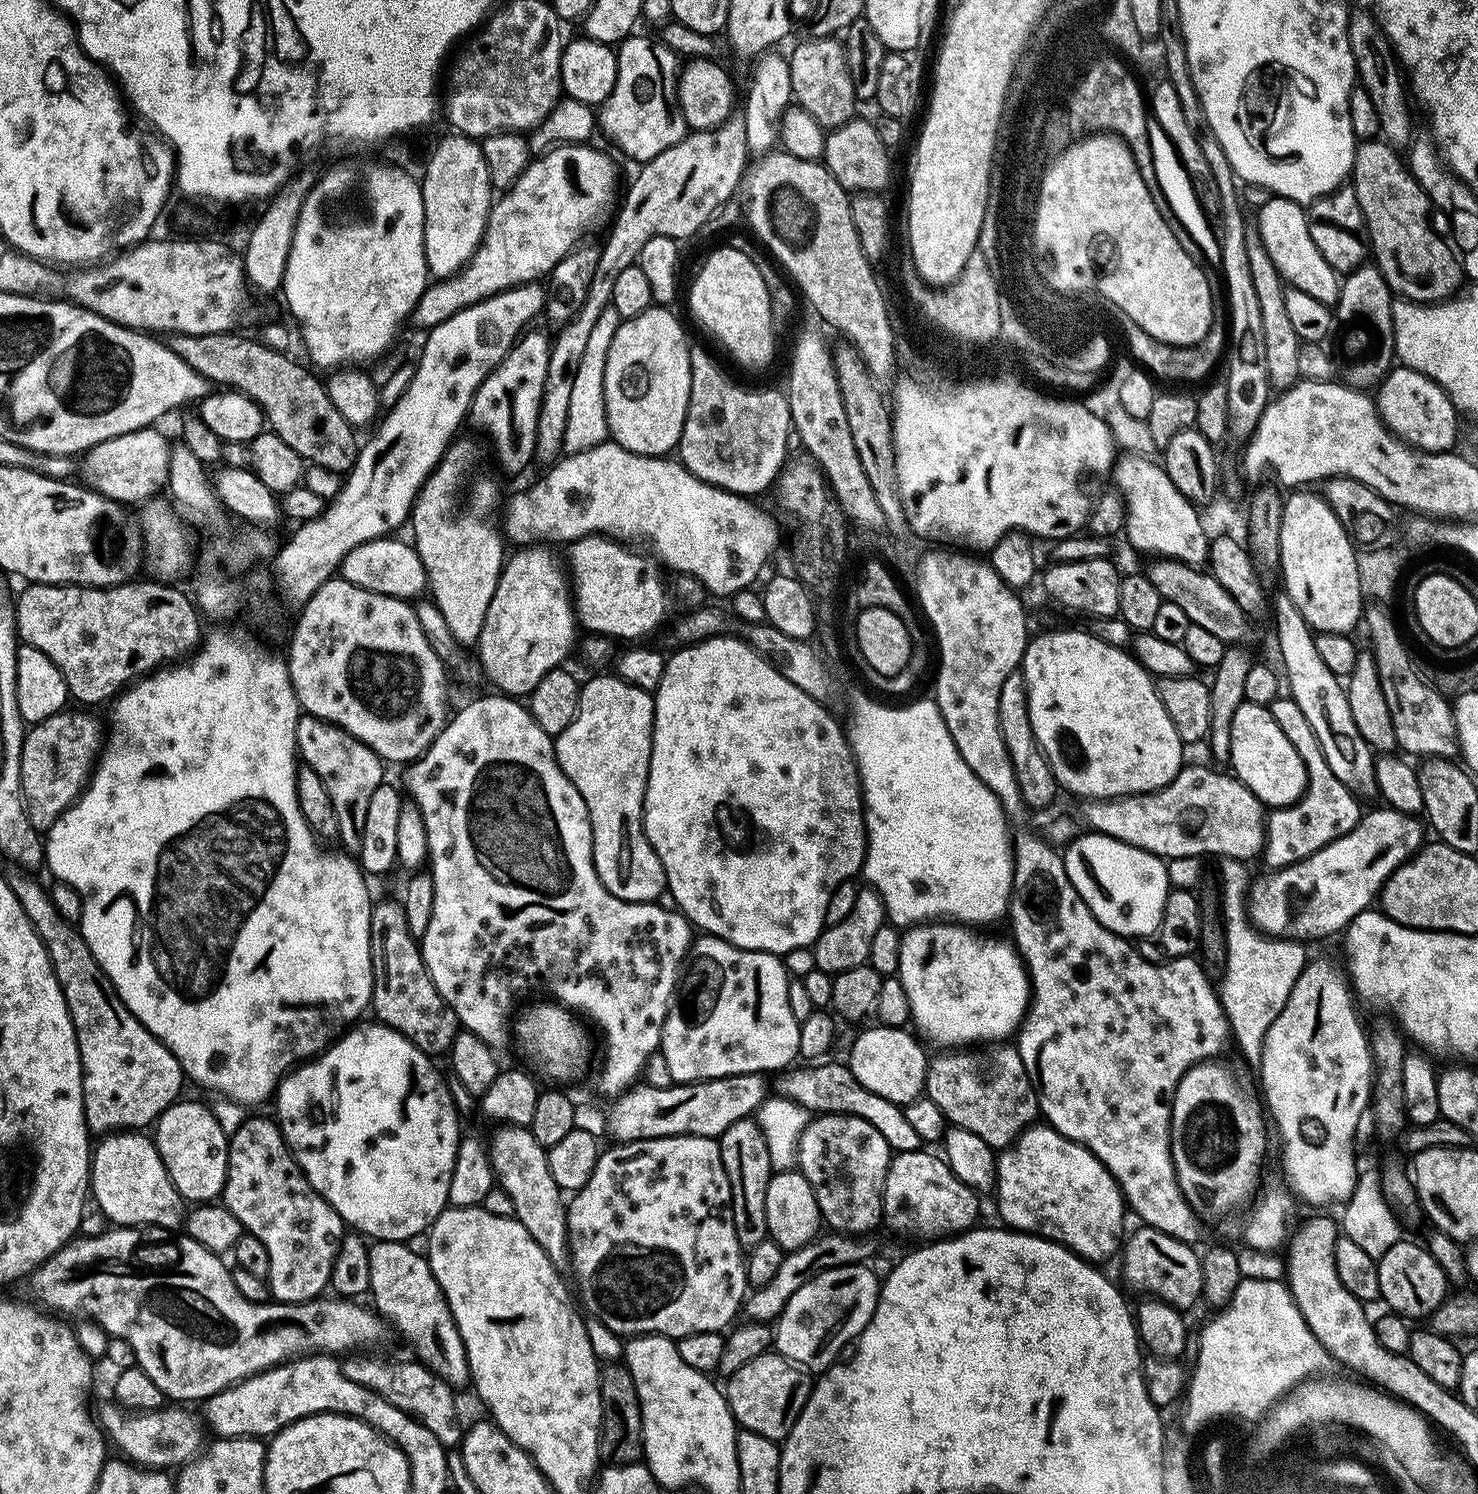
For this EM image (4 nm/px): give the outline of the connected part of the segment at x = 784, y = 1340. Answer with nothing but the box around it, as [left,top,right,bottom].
[774,1263,881,1370]

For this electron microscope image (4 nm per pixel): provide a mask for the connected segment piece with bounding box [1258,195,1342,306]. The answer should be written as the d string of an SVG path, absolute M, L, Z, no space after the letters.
M1273 195L1271 200L1258 208L1258 214L1262 228L1260 239L1281 277L1291 287L1310 294L1312 298L1318 298L1318 302L1329 306L1335 305L1340 299L1342 276L1332 268L1330 262L1322 256L1322 250L1314 244L1305 205L1285 196Z

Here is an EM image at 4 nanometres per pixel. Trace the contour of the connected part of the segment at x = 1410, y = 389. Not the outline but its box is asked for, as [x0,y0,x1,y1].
[1374,367,1461,452]

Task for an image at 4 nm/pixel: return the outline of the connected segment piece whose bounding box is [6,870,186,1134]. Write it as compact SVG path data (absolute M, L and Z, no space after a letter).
M12 870L10 874L7 873L6 879L8 885L14 890L14 898L18 898L18 902L22 906L22 910L26 910L26 918L30 918L30 922L34 926L34 930L40 935L40 940L43 942L45 948L48 950L48 957L52 963L52 969L54 974L58 978L60 983L60 989L62 994L66 998L66 1006L68 1007L68 1013L72 1019L72 1025L76 1031L76 1041L78 1042L78 1050L80 1051L80 1065L84 1071L84 1117L88 1123L89 1133L96 1134L108 1134L113 1130L144 1130L147 1129L156 1119L158 1119L163 1112L170 1107L171 1104L175 1104L178 1097L181 1095L180 1087L186 1084L186 1077L184 1075L184 1069L180 1067L179 1062L176 1060L176 1056L170 1049L162 1043L159 1038L153 1034L150 1030L146 1030L146 1026L137 1018L134 1013L130 1011L125 1004L120 1001L120 995L116 992L116 988L110 982L110 978L100 969L100 964L95 958L92 957L91 950L86 946L83 936L80 935L80 929L75 923L66 918L62 918L62 914L58 914L58 910L54 906L49 889L43 888L38 881L35 880L35 875L25 874L20 870Z

